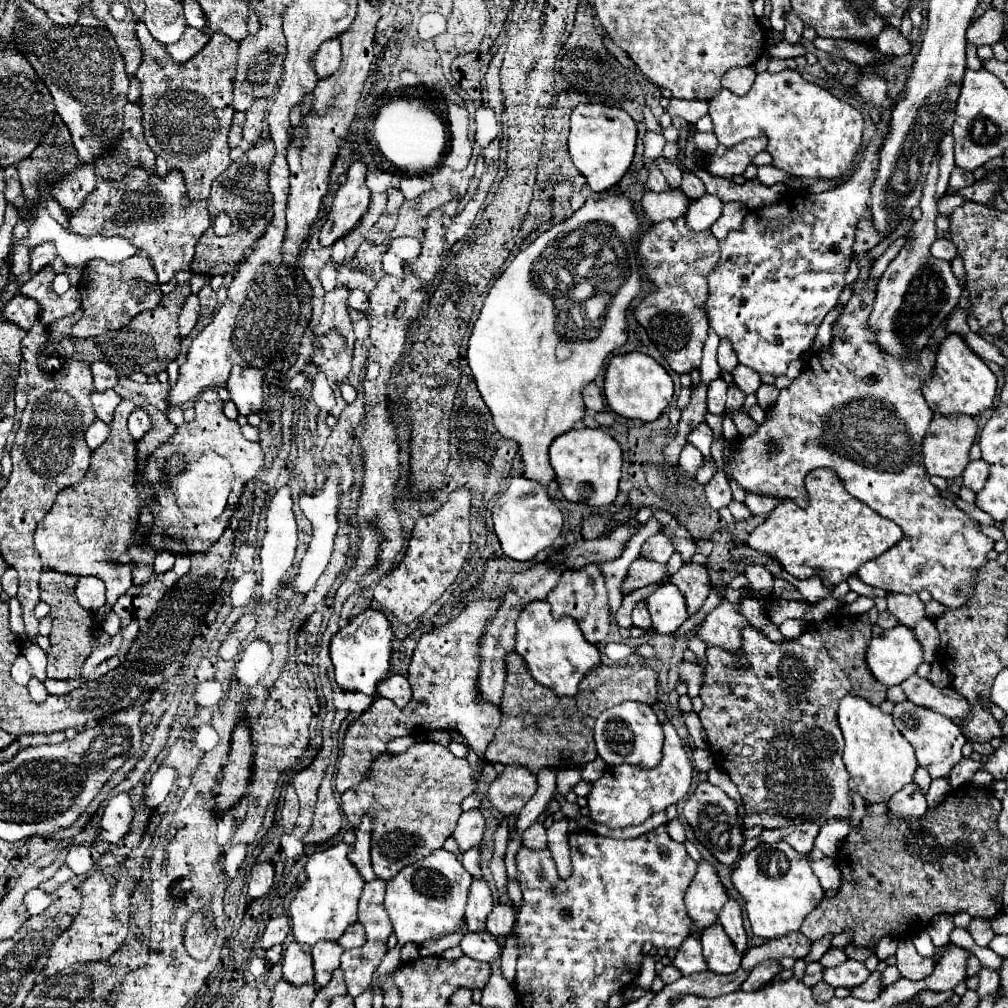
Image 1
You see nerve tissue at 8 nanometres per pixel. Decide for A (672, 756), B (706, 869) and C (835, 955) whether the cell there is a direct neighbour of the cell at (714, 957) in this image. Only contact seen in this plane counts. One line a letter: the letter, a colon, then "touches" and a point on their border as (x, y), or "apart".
A: apart
B: touches (707, 927)
C: apart

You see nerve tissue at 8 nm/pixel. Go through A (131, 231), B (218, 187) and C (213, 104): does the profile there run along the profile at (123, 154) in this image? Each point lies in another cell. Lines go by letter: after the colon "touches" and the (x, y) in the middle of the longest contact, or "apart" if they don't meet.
A: touches (128, 170)
B: apart
C: touches (145, 137)

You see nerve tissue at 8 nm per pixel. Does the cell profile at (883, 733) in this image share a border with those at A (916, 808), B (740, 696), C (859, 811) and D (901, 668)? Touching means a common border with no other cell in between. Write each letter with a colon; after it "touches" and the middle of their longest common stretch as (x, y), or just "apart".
A: touches (899, 790)
B: touches (856, 695)
C: touches (859, 795)
D: apart

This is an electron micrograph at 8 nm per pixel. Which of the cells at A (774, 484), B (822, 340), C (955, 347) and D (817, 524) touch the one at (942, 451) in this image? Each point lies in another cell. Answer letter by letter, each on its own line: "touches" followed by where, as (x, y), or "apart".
A: touches (921, 447)
B: apart
C: touches (956, 415)
D: apart

